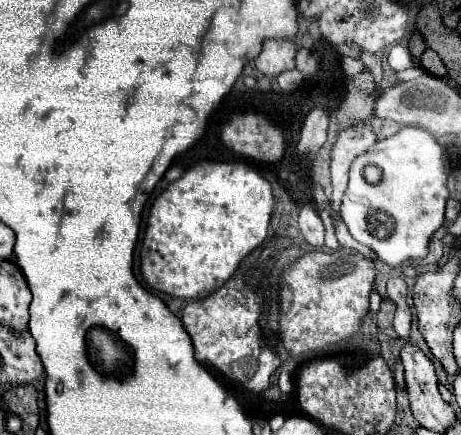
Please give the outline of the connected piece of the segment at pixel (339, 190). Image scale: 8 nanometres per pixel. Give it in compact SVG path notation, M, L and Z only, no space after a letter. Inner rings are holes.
M363 122L343 130L333 146L331 154L331 184L333 184L333 196L331 196L331 210L339 212L341 198L349 182L349 168L351 162L365 154L369 146L375 144L375 132L365 126Z

